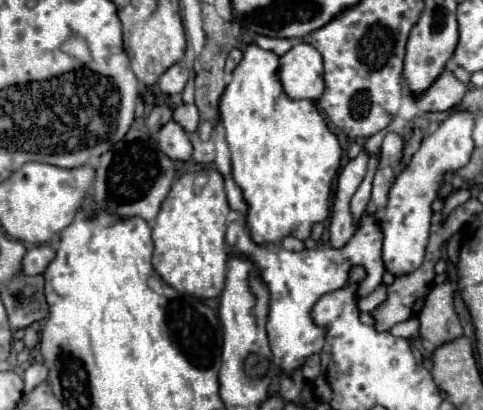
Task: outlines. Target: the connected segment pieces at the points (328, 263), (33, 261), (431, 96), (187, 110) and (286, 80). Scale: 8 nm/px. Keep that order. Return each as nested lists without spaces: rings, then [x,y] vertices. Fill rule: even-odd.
[[[363,215],[357,231],[351,241],[343,249],[333,249],[329,243],[323,243],[317,249],[307,249],[301,253],[293,253],[283,249],[281,245],[259,247],[251,241],[245,221],[233,221],[227,225],[227,253],[229,257],[245,257],[249,259],[261,281],[269,289],[269,315],[267,315],[267,337],[273,351],[273,363],[279,371],[287,373],[295,367],[303,365],[305,359],[313,353],[319,353],[325,343],[325,329],[315,325],[311,319],[313,305],[327,293],[345,289],[349,285],[351,267],[363,267],[367,277],[357,283],[355,297],[367,297],[375,291],[383,277],[383,259],[381,259],[381,227],[377,217]]]
[[[47,245],[29,249],[27,255],[23,257],[21,273],[23,275],[39,275],[39,273],[43,273],[43,269],[49,265],[49,261],[53,259],[53,255],[55,255],[55,249],[47,247]]]
[[[445,69],[431,83],[431,87],[427,91],[423,91],[421,95],[413,95],[413,93],[407,93],[407,95],[415,101],[415,105],[421,111],[449,111],[461,101],[465,91],[467,91],[467,87],[461,81],[457,81],[451,71]]]
[[[181,105],[173,111],[173,119],[187,131],[193,133],[199,125],[199,111],[195,105]]]
[[[297,43],[279,59],[277,77],[289,99],[319,99],[323,91],[321,53],[307,43]]]

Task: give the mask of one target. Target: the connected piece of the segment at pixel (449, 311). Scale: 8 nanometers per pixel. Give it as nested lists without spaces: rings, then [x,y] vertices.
[[[449,281],[435,285],[429,291],[425,305],[419,313],[419,323],[419,337],[427,351],[433,351],[441,343],[463,335],[459,317],[453,307],[453,285]]]

